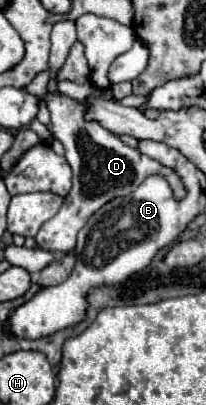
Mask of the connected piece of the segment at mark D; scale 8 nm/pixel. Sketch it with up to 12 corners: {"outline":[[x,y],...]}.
{"outline":[[43,99],[63,143],[73,187],[35,241],[73,251],[95,211],[151,175],[177,199],[183,181],[87,121],[83,101]]}

